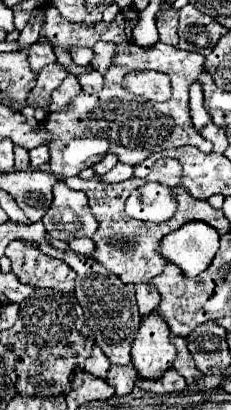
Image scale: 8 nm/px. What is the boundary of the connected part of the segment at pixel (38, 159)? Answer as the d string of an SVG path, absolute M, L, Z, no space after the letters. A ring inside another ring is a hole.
M38 145L38 147L34 147L30 151L30 165L34 169L40 167L40 165L44 165L44 163L48 163L48 159L50 159L50 155L48 155L48 147L46 145Z

